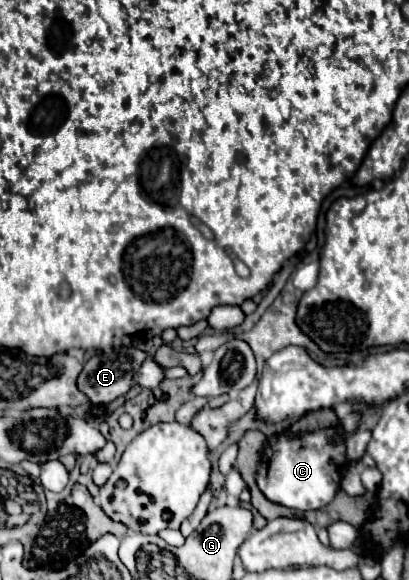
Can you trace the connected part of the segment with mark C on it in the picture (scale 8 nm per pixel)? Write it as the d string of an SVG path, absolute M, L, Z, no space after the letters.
M319 430L301 436L275 434L263 450L257 486L271 502L297 510L317 510L335 498L345 466L345 442L339 430Z

